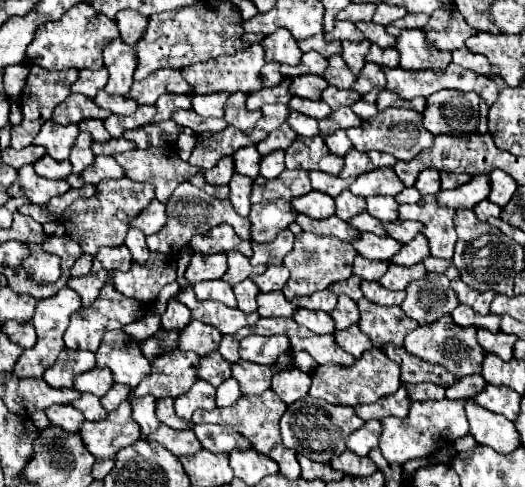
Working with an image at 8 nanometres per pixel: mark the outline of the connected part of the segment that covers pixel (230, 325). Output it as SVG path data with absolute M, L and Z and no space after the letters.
M192 286L182 288L174 298L178 298L178 302L188 306L194 320L210 324L210 326L218 328L222 334L234 334L244 326L254 326L260 318L258 312L242 314L238 308L228 308L228 306L222 306L218 302L210 302L210 300L202 302L194 296Z

